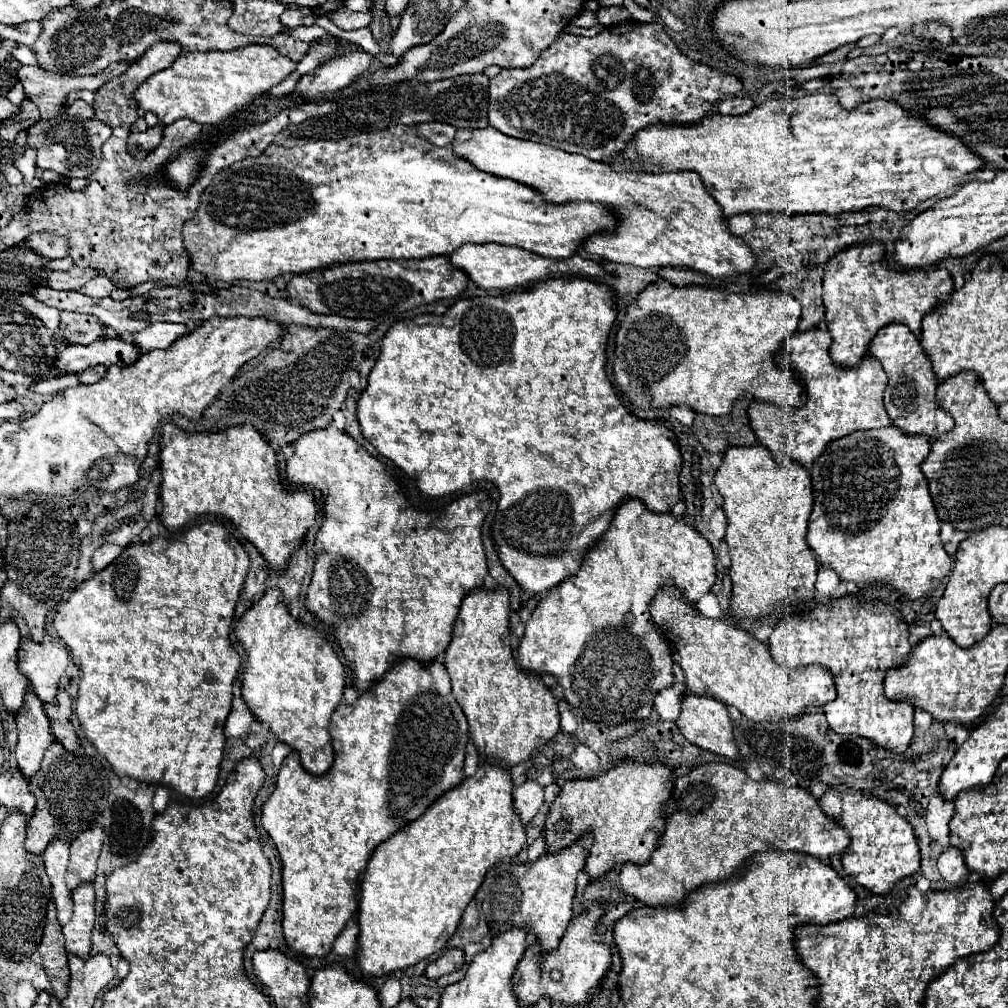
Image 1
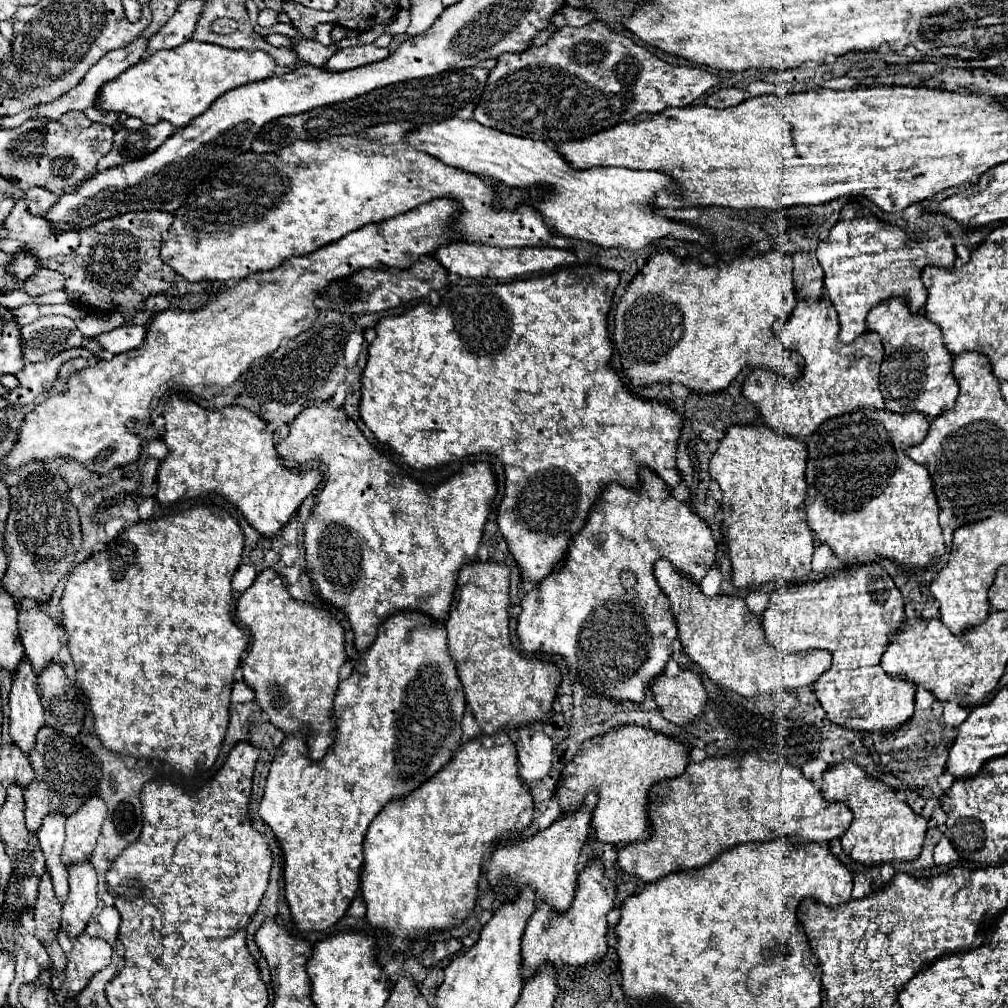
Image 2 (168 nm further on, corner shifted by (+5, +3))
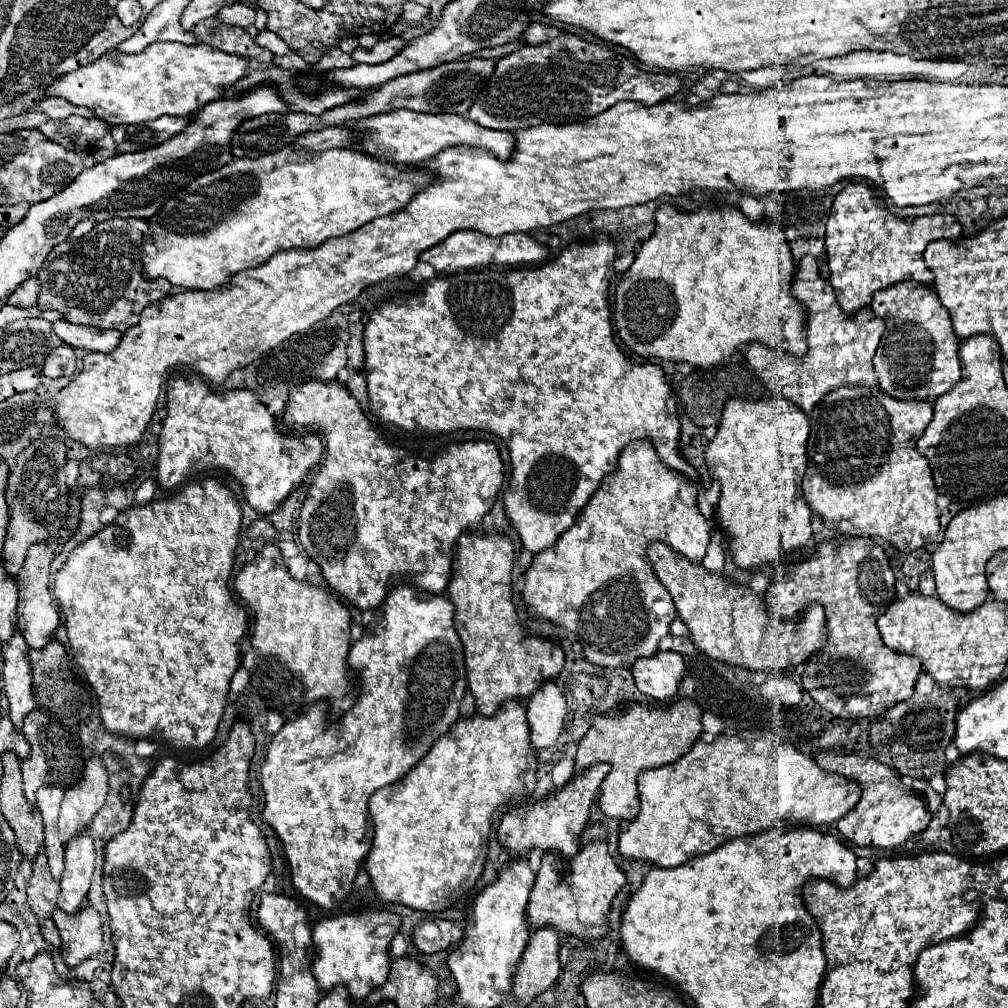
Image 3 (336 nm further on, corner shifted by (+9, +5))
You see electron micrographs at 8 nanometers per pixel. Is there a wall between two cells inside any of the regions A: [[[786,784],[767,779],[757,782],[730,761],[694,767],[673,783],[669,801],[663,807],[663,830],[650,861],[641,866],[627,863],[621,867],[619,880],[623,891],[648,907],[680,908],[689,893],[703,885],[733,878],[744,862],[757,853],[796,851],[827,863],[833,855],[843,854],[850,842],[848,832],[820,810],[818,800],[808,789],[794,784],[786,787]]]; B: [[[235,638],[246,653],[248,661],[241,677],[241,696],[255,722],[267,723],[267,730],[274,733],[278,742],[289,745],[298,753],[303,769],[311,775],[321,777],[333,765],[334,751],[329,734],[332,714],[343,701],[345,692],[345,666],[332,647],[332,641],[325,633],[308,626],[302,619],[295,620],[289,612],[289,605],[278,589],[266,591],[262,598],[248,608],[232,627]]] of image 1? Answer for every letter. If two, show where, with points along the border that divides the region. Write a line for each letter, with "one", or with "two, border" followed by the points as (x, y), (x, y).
A: one
B: one

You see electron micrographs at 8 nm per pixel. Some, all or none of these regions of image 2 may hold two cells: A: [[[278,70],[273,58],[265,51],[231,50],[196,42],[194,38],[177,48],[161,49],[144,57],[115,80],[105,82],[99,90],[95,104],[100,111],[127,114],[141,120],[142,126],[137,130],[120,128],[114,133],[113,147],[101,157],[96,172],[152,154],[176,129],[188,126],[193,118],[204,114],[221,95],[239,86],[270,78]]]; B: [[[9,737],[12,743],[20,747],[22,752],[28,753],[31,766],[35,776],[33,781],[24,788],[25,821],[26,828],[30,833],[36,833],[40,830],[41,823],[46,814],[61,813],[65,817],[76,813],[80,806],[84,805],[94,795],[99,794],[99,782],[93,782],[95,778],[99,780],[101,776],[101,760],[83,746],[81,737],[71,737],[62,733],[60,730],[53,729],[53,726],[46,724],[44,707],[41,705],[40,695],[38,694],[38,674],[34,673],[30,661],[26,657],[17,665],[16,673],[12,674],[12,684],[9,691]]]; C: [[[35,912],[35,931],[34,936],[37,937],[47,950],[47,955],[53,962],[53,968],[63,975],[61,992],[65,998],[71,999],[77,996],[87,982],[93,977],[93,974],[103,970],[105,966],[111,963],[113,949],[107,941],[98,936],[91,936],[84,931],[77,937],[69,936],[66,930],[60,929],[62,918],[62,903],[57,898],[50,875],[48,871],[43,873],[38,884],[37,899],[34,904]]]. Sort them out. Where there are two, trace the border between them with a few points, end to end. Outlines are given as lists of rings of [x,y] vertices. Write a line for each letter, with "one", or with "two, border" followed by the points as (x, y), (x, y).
A: two, border (142, 125), (165, 120), (169, 121), (176, 128)
B: two, border (45, 722), (36, 732), (34, 743), (28, 752)
C: two, border (60, 929), (56, 933), (56, 940), (64, 953), (66, 962), (62, 974)

